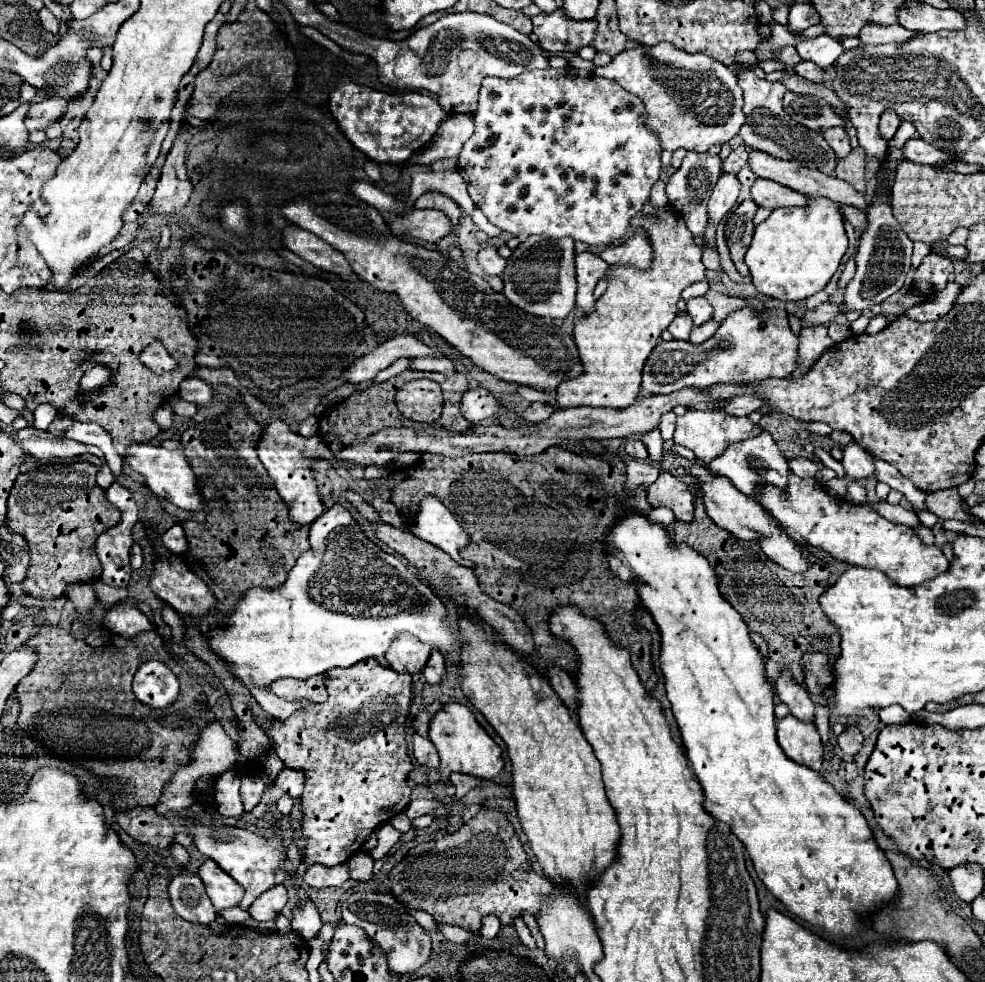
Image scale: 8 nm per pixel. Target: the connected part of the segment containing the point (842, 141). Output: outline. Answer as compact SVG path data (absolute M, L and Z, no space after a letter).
M842 127L826 129L826 131L822 131L822 137L824 137L824 139L828 141L828 145L834 149L834 153L836 153L838 159L846 157L846 155L852 151L850 141L848 141L848 135L846 135L846 131L844 131Z

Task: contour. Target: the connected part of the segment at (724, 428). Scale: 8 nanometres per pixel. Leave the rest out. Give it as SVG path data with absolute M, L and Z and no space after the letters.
M686 411L682 417L676 419L676 431L674 431L672 441L676 445L692 449L700 461L710 463L728 445L756 437L760 433L762 433L762 427L752 423L748 417L734 417L734 415L728 415L728 413L716 413L716 411Z

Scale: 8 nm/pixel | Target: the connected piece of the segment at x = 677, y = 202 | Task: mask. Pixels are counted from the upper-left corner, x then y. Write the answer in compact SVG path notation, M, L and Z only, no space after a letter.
M688 151L680 169L666 183L666 195L668 195L670 203L682 213L686 227L696 237L702 237L702 233L706 229L706 205L708 205L708 199L710 199L710 193L712 193L716 181L722 177L722 173L724 173L722 161L718 155L712 155L710 151L704 151L704 153Z

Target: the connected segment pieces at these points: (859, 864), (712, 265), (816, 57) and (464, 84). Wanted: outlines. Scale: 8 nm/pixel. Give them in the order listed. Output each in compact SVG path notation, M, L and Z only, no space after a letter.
M628 513L620 521L616 521L612 525L612 529L610 529L610 535L608 535L606 543L608 543L606 561L608 561L608 567L610 567L612 575L622 579L622 581L630 581L630 583L634 581L636 583L636 593L638 593L644 609L652 615L654 623L658 625L658 631L660 631L660 669L664 673L666 695L668 695L668 701L672 705L672 713L676 717L676 723L680 727L680 737L682 737L682 743L684 743L684 749L686 749L686 757L692 763L696 779L698 779L698 783L702 787L702 793L704 793L702 805L704 805L704 809L716 821L726 823L730 827L730 831L742 841L742 845L746 847L746 851L748 851L748 855L750 855L750 859L754 863L754 869L756 869L758 877L762 879L766 889L788 907L788 911L792 911L800 919L808 921L810 925L822 927L822 929L832 931L832 933L842 933L842 935L856 933L860 929L860 919L866 913L878 909L878 905L882 905L882 901L890 901L890 897L894 897L894 893L898 893L898 887L896 887L898 883L896 883L894 871L892 871L890 863L886 861L886 855L882 853L882 849L876 845L872 829L868 827L864 815L854 805L850 805L842 795L838 795L836 789L830 783L826 783L818 771L812 771L806 765L798 765L798 763L790 761L784 755L782 747L778 745L778 741L776 741L776 721L774 721L774 691L772 691L772 685L768 683L766 671L764 671L764 665L766 665L764 659L766 657L758 651L758 647L750 639L750 631L748 631L744 619L740 617L740 613L722 597L722 593L718 589L718 577L716 577L714 569L710 567L708 559L702 557L698 551L694 551L688 545L672 543L662 525L650 523L640 513Z
M706 245L706 249L704 249L704 253L702 253L702 261L704 261L704 267L706 267L706 269L720 269L718 251L710 249L708 245Z
M820 35L814 39L802 39L796 45L796 51L804 61L812 61L818 67L828 69L844 53L844 47L830 35Z
M480 13L446 15L434 25L418 29L404 41L372 39L368 53L376 59L378 77L384 85L408 91L428 91L436 95L440 107L448 115L472 115L478 105L482 79L488 75L512 79L528 69L548 69L548 57L542 55L542 49L532 37Z

